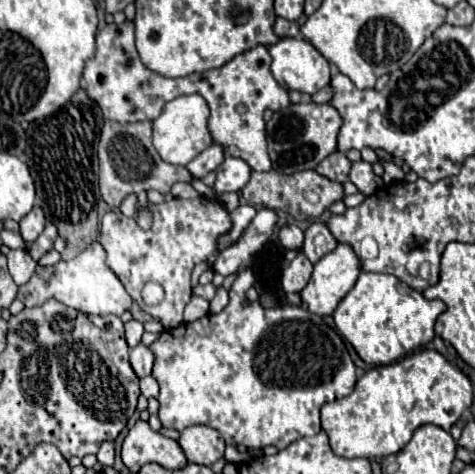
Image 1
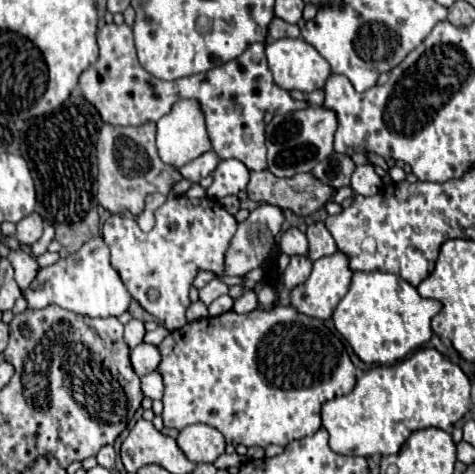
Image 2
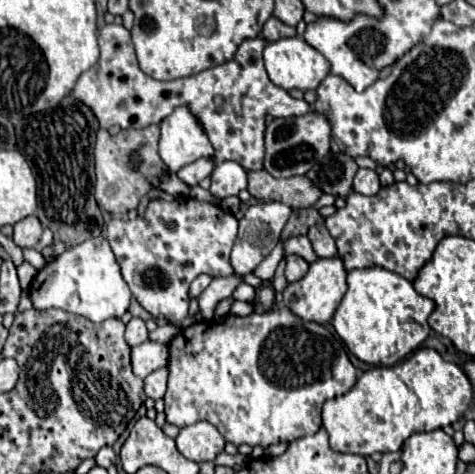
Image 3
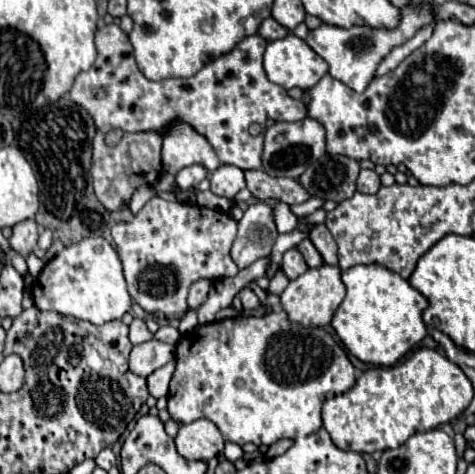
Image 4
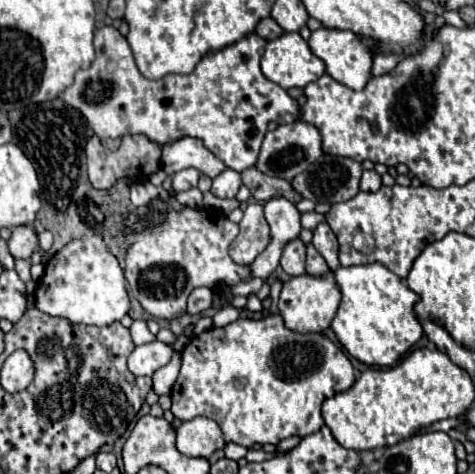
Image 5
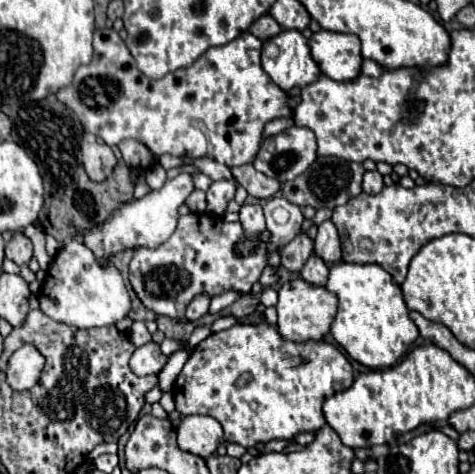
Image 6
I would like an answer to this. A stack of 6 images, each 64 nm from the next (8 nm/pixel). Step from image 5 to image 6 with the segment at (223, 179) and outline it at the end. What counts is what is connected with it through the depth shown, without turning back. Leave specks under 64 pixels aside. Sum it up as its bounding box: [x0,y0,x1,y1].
[206,180,236,216]

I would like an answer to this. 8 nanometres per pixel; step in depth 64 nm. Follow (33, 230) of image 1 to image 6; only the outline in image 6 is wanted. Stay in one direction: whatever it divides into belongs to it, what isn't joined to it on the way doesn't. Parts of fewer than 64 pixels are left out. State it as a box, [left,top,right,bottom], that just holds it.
[6,232,32,266]

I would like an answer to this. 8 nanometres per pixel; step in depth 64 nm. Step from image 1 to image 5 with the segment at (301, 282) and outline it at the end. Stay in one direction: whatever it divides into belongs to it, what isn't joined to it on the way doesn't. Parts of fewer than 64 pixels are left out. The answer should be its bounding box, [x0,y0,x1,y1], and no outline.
[280,238,306,276]

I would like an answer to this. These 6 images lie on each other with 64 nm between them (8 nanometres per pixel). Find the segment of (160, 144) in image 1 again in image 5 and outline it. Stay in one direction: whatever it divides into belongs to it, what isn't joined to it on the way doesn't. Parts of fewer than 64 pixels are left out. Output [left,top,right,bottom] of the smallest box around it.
[162,138,226,178]

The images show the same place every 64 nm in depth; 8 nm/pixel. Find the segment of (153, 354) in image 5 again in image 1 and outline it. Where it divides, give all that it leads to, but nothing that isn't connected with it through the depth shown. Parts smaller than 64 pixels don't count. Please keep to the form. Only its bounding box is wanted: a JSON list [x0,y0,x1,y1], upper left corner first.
[130,344,156,378]

